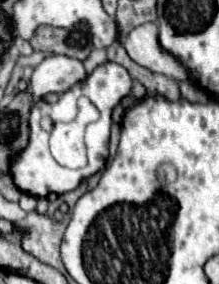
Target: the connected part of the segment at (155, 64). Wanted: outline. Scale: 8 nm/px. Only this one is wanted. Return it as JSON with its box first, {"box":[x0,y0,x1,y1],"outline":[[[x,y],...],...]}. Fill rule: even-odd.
{"box":[123,23,187,77],"outline":[[[143,23],[135,27],[123,41],[123,47],[127,49],[129,57],[139,63],[141,67],[147,67],[149,71],[167,75],[167,77],[187,77],[185,67],[171,57],[169,53],[163,53],[157,41],[157,25],[155,23]]]}

